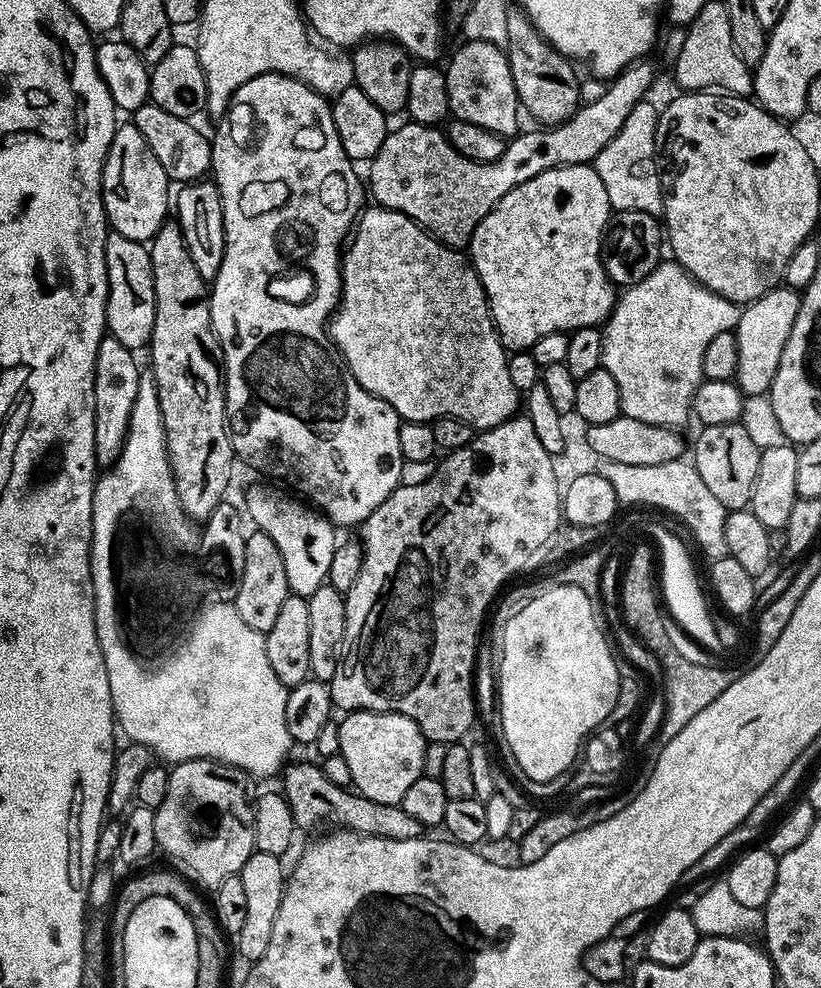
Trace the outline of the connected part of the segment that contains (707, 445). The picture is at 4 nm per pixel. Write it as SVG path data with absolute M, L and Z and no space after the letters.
M740 422L722 426L703 425L696 436L696 445L690 448L690 460L698 470L698 478L702 478L710 494L714 494L726 510L747 509L752 503L754 478L758 478L758 458L762 448L756 445L755 438L742 425Z

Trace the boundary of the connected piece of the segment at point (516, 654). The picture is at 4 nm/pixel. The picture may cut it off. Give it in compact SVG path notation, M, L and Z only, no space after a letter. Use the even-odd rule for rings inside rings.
M552 584L534 602L522 606L520 612L512 616L510 622L506 622L502 639L504 639L504 651L498 654L498 728L504 731L504 740L516 759L516 764L536 784L544 784L547 780L556 780L572 763L581 755L585 747L586 738L590 737L607 721L610 710L614 710L614 702L620 693L620 664L612 657L612 648L596 621L597 609L590 606L590 598L578 590L578 586L566 586L565 584Z

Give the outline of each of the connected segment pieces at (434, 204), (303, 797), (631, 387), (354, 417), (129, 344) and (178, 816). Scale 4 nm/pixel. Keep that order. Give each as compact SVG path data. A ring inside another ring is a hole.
M637 62L624 69L605 87L609 88L601 96L594 97L589 104L588 101L581 103L580 109L566 122L551 126L536 126L533 127L533 132L524 130L511 137L504 145L502 158L494 162L483 164L458 154L458 150L450 146L447 135L439 127L411 122L404 122L401 128L393 127L382 142L378 154L372 157L370 161L372 169L369 170L368 176L366 172L366 184L370 189L371 199L373 196L376 199L373 201L381 208L406 214L424 231L432 233L440 243L457 250L467 249L478 222L482 222L482 218L486 218L486 214L490 214L490 210L494 210L497 202L506 198L506 194L510 194L514 186L530 178L538 178L538 174L551 168L593 163L599 152L622 130L622 124L634 110L634 106L649 95L647 92L651 90L652 83L656 80L656 68L648 63Z
M319 763L291 764L283 769L282 791L288 798L297 829L320 828L323 824L332 824L328 826L339 826L362 836L377 836L391 840L419 840L425 835L424 825L410 818L410 814L406 814L406 810L402 810L399 804L370 802L370 798L361 796L355 791L334 786L334 782L326 778L324 769Z
M672 258L657 264L653 272L642 278L642 282L625 287L602 328L602 366L610 370L614 382L618 382L621 413L638 418L638 422L683 429L683 424L690 420L694 394L704 380L702 354L706 345L717 334L733 331L740 320L741 311L741 305L703 288Z
M267 72L262 74L258 78L250 78L250 82L246 82L242 86L238 86L238 90L232 96L232 101L228 103L228 110L223 116L219 117L218 123L220 124L216 128L216 136L211 137L212 141L212 172L214 173L214 183L217 188L220 189L220 204L224 208L224 253L222 254L222 266L218 266L218 274L210 282L210 295L208 298L208 305L210 306L210 318L212 319L212 329L216 331L216 337L220 343L220 348L224 351L224 415L228 422L228 436L232 439L232 450L237 457L240 456L253 468L256 472L261 472L264 476L269 476L272 480L281 480L285 484L285 489L291 490L297 497L303 498L311 507L321 511L329 520L332 521L333 525L339 526L341 529L352 528L355 526L363 525L366 518L370 518L370 514L374 514L374 510L378 510L378 506L382 506L382 502L386 502L386 498L390 498L390 494L398 487L400 487L400 475L402 474L402 466L404 465L404 459L402 458L402 449L398 447L398 430L402 423L400 415L394 410L394 406L390 406L390 402L386 402L382 398L372 396L360 383L354 378L354 374L349 370L348 365L344 363L343 356L336 351L336 346L332 342L332 337L329 336L327 330L327 323L333 312L336 310L337 304L340 303L340 265L342 263L342 249L345 247L346 241L349 239L350 233L353 231L354 225L365 207L366 201L366 188L362 183L362 176L356 173L357 165L353 161L349 160L346 150L342 150L342 142L338 138L338 130L334 126L334 118L332 117L332 105L325 97L320 96L310 86L306 86L301 80L295 80L289 76L283 76L277 72ZM260 212L280 212L278 216L282 218L278 222L278 228L272 236L272 242L250 242L250 228L256 228L254 232L260 230L258 222L262 220ZM250 244L316 244L316 256L318 258L324 258L324 260L318 260L316 262L316 268L320 268L322 272L326 272L326 284L328 284L328 298L324 296L324 290L320 290L320 298L306 298L306 300L298 300L298 304L294 308L288 308L288 306L282 306L280 302L272 302L272 298L266 296L266 288L268 288L268 282L262 280L260 274L252 274L252 246Z
M109 231L106 238L106 274L108 275L108 301L104 311L107 335L118 338L122 346L133 350L147 349L152 342L156 299L154 274L147 247L139 240Z
M182 760L171 765L166 798L154 809L157 849L172 859L171 867L197 889L215 890L222 881L240 875L246 858L256 851L254 804L244 789L245 777L215 760Z

